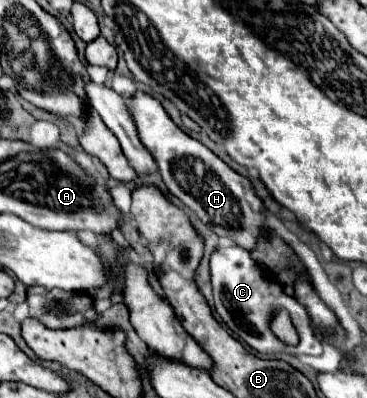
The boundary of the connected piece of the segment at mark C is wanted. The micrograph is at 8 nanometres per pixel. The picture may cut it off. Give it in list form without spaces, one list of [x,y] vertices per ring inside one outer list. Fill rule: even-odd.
[[[229,245],[229,247],[217,247],[211,255],[211,285],[213,285],[213,297],[215,297],[215,311],[219,313],[219,317],[225,321],[225,325],[239,337],[243,339],[251,349],[259,351],[259,353],[289,353],[289,355],[321,355],[321,339],[315,335],[313,331],[313,325],[311,325],[311,319],[305,311],[303,305],[299,305],[293,297],[287,297],[287,293],[283,293],[283,287],[275,281],[271,281],[263,269],[251,259],[249,251],[241,249],[241,247],[235,247],[235,245]],[[279,309],[285,309],[297,329],[297,335],[299,335],[299,343],[297,345],[287,345],[283,341],[279,341],[279,337],[275,337],[271,333],[271,317],[279,311]]]

